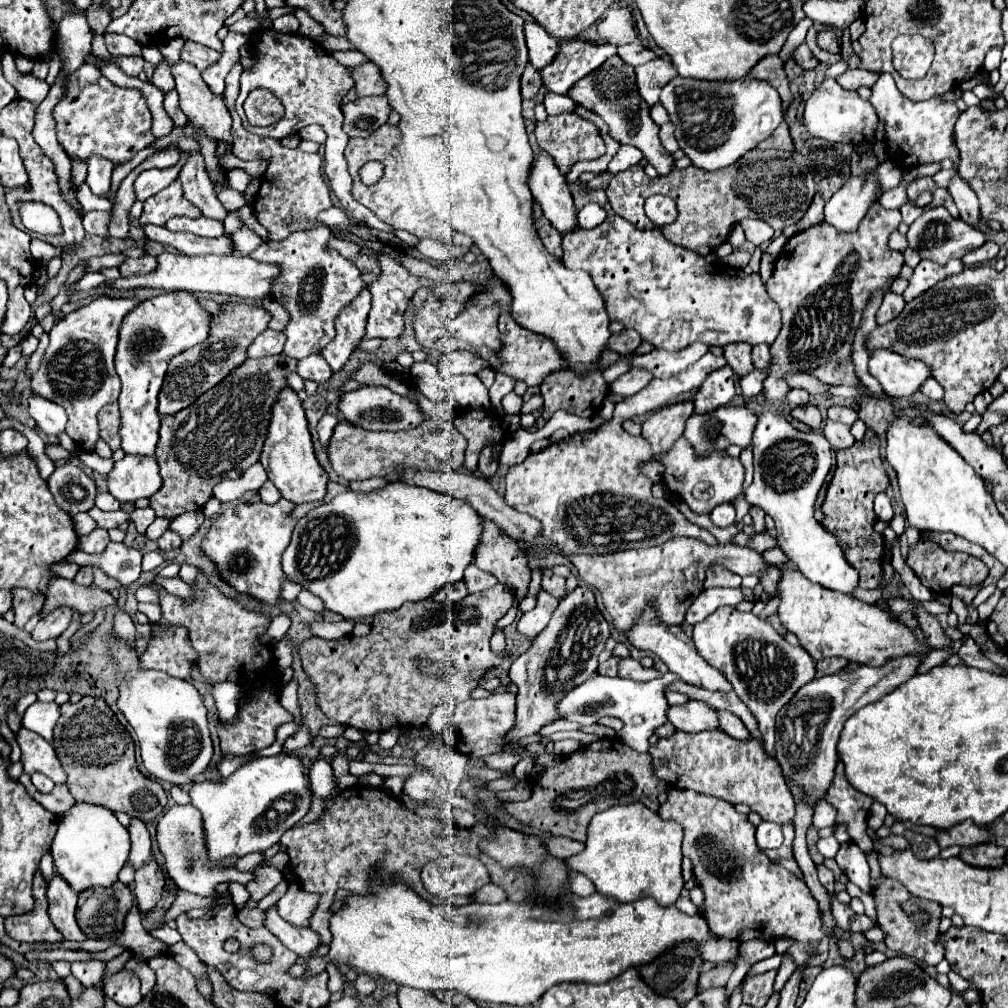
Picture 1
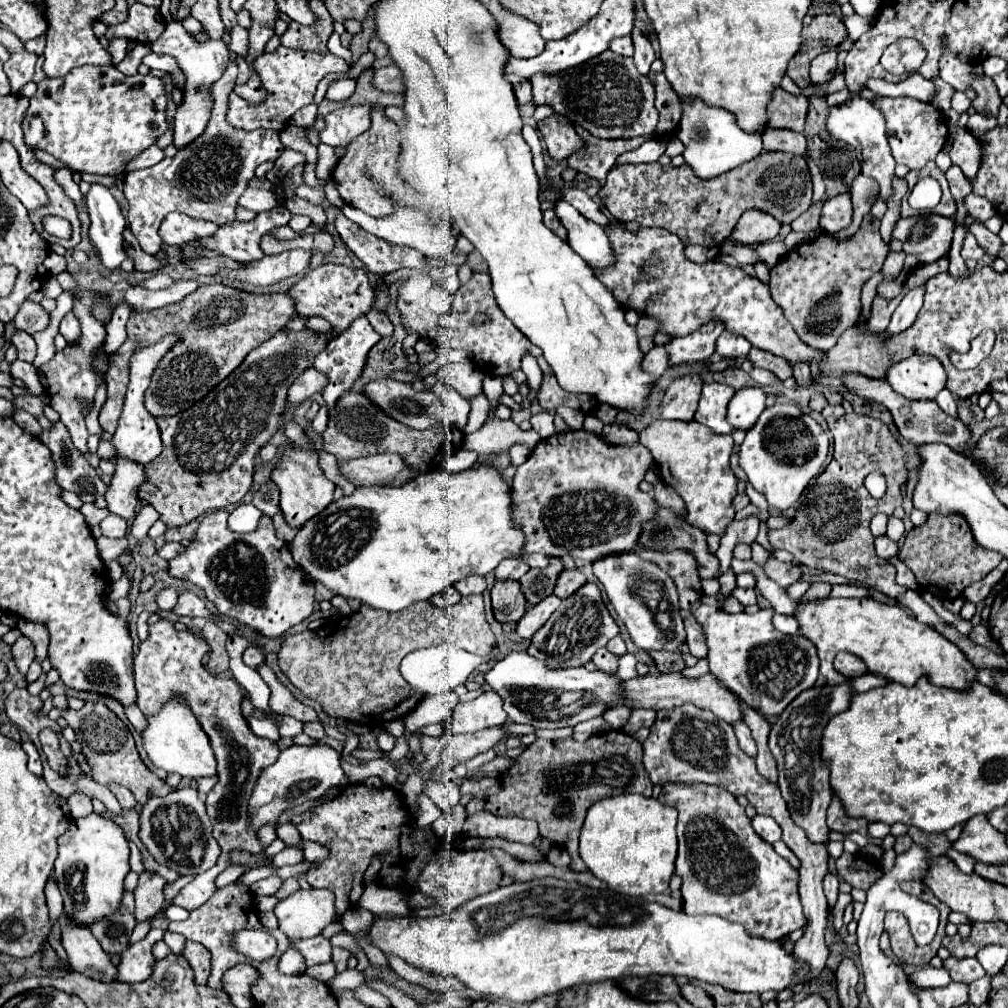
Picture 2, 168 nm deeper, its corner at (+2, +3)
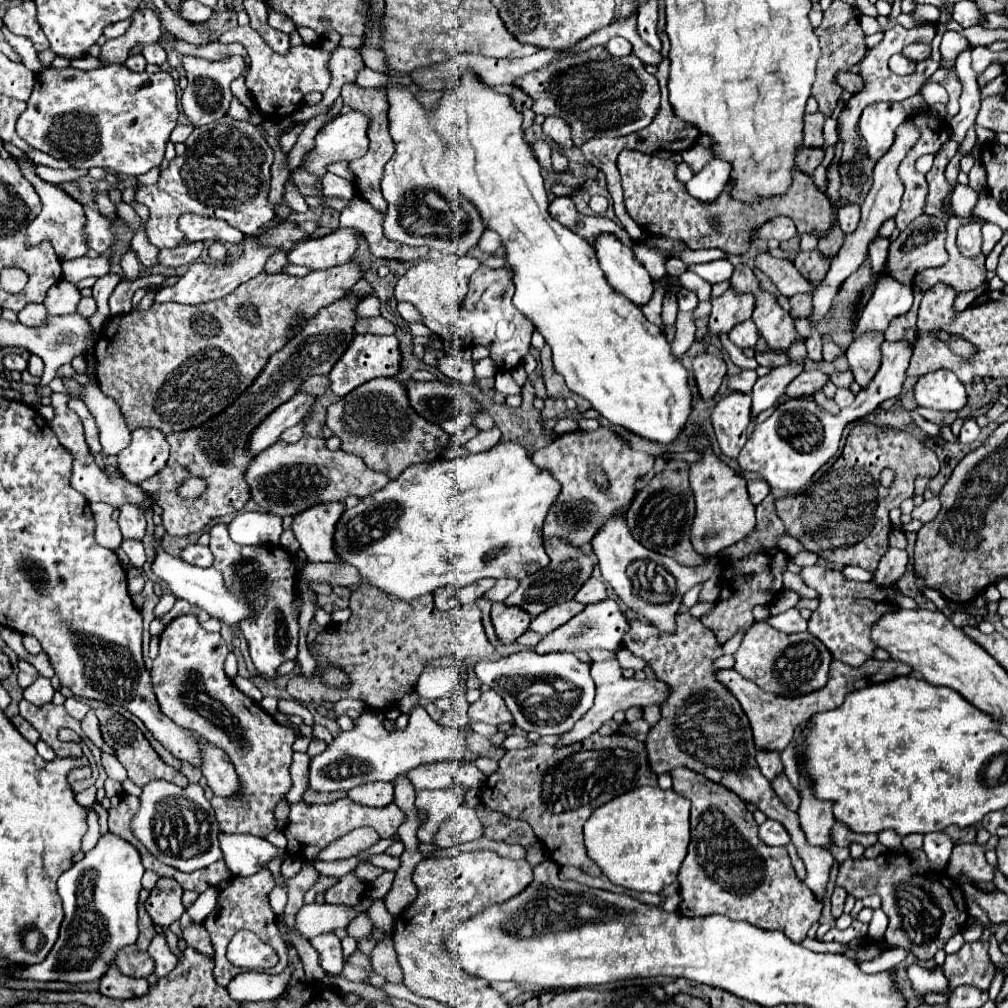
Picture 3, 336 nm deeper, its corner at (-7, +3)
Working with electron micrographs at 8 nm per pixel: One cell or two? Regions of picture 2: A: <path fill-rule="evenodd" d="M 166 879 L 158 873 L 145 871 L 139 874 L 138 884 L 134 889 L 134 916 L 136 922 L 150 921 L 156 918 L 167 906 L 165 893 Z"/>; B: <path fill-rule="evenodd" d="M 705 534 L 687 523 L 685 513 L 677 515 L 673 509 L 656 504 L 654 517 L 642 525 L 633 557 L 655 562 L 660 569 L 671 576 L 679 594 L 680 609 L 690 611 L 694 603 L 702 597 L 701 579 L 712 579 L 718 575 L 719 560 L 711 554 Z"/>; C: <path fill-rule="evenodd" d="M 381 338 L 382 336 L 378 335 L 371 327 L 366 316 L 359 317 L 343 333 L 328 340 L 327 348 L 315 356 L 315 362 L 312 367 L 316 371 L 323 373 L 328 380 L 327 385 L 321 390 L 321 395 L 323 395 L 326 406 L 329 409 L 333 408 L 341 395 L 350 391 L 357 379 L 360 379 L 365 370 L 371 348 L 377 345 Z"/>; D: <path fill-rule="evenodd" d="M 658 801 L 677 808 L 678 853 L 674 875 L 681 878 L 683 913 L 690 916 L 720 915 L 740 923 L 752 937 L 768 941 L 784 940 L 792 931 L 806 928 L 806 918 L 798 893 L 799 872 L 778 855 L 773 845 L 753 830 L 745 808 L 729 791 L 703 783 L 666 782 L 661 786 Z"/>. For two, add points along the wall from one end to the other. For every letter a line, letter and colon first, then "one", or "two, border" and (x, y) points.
A: one
B: two, border (638, 548), (648, 548), (661, 552), (685, 549), (694, 558), (700, 579)
C: one
D: one

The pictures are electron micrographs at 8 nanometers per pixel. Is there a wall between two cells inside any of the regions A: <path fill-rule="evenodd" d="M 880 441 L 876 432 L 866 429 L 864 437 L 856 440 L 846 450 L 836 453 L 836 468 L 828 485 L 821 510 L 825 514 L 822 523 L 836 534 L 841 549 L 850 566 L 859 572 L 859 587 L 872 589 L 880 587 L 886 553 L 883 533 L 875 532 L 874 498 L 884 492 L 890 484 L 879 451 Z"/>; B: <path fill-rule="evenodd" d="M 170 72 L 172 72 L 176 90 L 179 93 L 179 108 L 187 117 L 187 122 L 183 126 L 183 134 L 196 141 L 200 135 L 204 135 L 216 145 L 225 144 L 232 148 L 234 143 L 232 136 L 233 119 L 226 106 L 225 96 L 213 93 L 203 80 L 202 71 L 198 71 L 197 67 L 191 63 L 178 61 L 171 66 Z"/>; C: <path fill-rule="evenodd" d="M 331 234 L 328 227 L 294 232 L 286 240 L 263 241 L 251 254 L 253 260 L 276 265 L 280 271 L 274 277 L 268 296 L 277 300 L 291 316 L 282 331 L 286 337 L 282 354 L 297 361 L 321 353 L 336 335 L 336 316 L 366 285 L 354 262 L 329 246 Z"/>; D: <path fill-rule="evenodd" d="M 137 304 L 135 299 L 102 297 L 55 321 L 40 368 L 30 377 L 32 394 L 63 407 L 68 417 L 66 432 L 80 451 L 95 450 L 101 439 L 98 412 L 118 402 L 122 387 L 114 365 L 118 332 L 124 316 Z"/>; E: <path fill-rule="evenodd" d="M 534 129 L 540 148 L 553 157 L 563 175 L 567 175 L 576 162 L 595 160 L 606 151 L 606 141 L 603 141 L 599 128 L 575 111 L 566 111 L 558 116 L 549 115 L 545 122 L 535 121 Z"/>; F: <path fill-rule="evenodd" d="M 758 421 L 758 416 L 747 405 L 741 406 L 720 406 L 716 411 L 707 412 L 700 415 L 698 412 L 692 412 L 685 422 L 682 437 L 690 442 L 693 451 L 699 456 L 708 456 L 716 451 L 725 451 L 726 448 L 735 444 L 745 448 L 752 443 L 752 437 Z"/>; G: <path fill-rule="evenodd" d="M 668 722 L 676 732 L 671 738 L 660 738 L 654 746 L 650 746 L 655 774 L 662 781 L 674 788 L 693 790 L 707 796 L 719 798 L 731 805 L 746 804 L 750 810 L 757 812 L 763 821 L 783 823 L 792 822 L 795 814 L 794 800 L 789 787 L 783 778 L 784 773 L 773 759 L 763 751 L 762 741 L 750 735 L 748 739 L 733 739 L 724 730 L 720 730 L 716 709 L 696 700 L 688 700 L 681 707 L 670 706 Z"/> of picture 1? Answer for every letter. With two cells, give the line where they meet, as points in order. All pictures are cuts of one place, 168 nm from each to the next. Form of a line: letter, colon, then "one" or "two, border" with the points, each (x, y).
A: one
B: one
C: one
D: one
E: one
F: one
G: two, border (719, 729), (713, 728), (698, 732), (676, 730)

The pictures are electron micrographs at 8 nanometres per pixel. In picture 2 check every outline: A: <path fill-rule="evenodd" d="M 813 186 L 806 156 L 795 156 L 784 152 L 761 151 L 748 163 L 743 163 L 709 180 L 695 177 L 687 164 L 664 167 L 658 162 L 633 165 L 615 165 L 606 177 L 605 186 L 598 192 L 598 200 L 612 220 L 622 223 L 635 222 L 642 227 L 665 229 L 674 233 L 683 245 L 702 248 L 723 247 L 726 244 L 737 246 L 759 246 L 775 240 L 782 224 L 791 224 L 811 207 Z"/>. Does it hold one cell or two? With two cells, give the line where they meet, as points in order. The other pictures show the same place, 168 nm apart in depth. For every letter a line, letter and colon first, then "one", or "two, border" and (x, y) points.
A: two, border (782, 223), (764, 210), (750, 208), (736, 221), (725, 240)

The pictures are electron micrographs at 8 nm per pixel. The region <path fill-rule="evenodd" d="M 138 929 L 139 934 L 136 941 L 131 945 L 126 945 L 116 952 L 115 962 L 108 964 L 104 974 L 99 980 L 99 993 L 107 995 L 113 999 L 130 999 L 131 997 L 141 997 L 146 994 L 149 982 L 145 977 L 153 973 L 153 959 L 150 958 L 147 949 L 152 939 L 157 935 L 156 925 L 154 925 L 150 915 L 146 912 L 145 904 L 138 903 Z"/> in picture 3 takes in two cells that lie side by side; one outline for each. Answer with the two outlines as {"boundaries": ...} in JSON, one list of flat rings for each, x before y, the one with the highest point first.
{"boundaries":[[[138,903,137,910,138,938,133,944,117,950,115,963,123,975,145,978,153,973,153,959,150,958,147,949,157,932,156,925,146,912,145,904]],[[113,962,108,964,104,974,99,980,99,993,113,999,130,999,146,994,149,982,145,978,129,977,123,975]]]}

